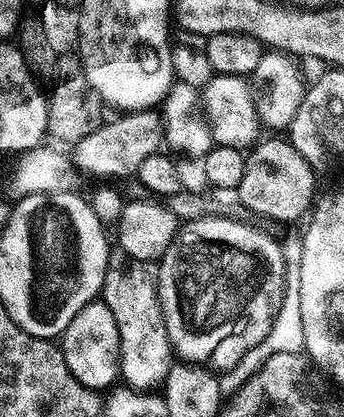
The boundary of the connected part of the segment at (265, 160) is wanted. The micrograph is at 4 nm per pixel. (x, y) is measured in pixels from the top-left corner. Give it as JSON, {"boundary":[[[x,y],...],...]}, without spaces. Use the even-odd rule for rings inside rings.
{"boundary":[[[279,136],[268,138],[255,144],[246,155],[243,177],[237,187],[240,200],[248,213],[259,214],[277,222],[302,219],[310,211],[317,192],[316,171],[288,139]]]}

